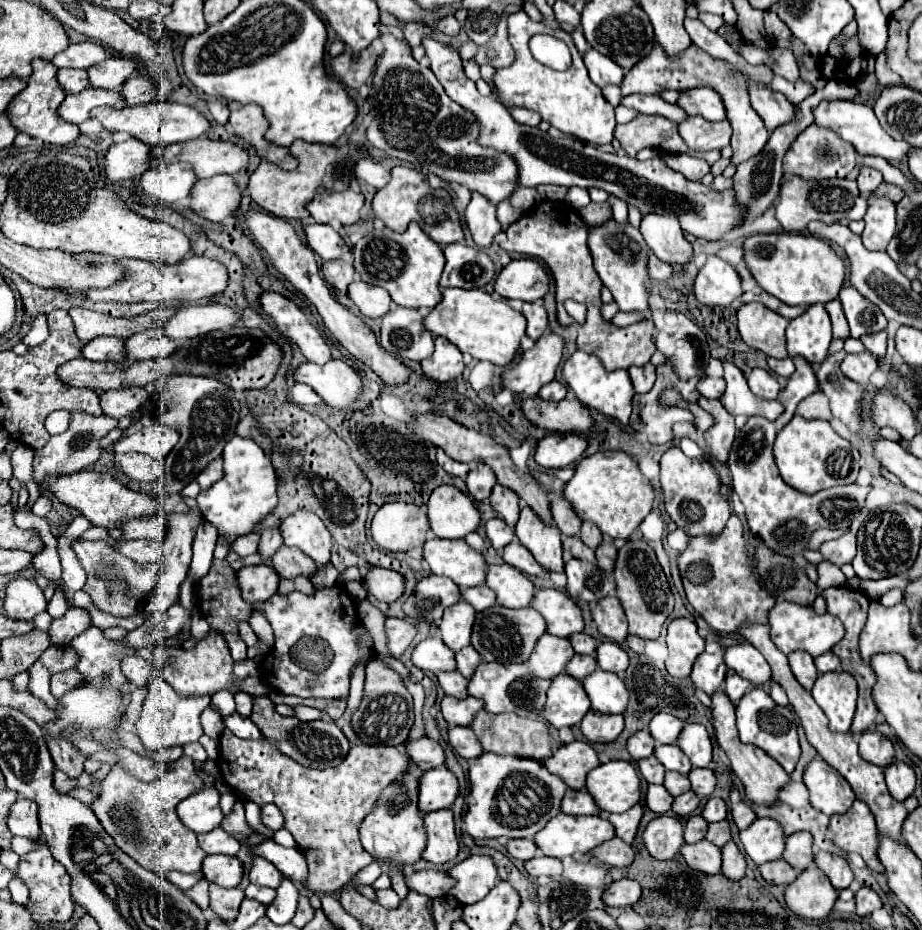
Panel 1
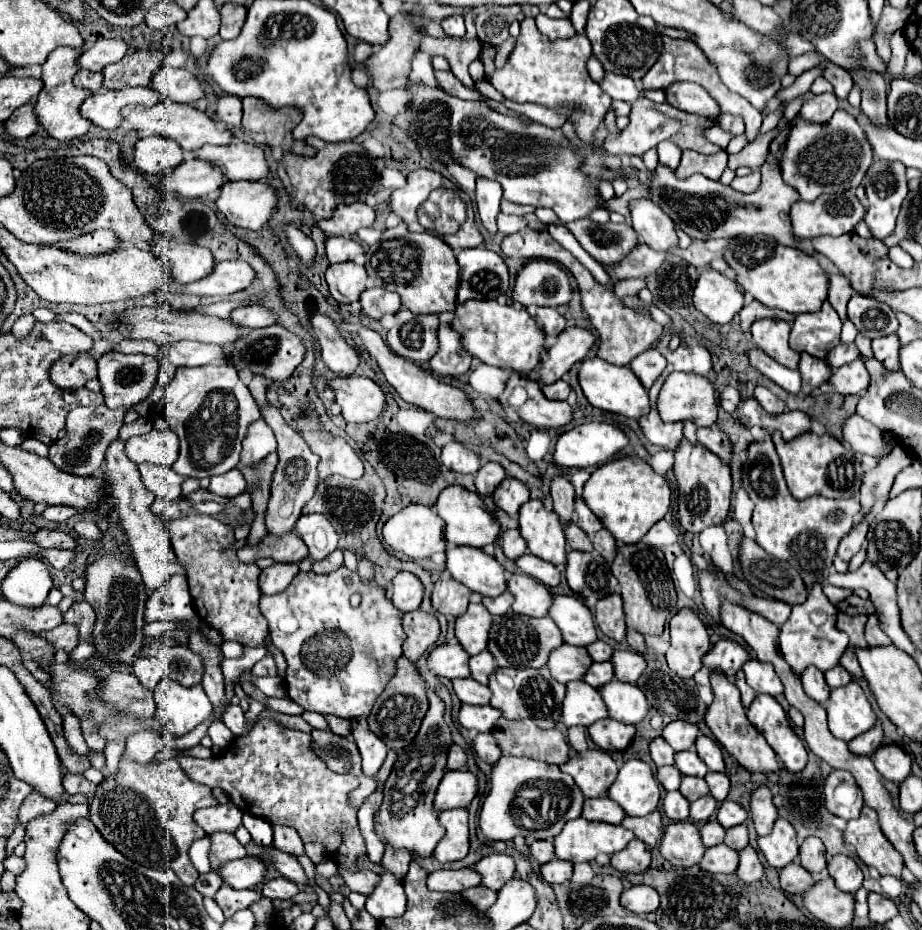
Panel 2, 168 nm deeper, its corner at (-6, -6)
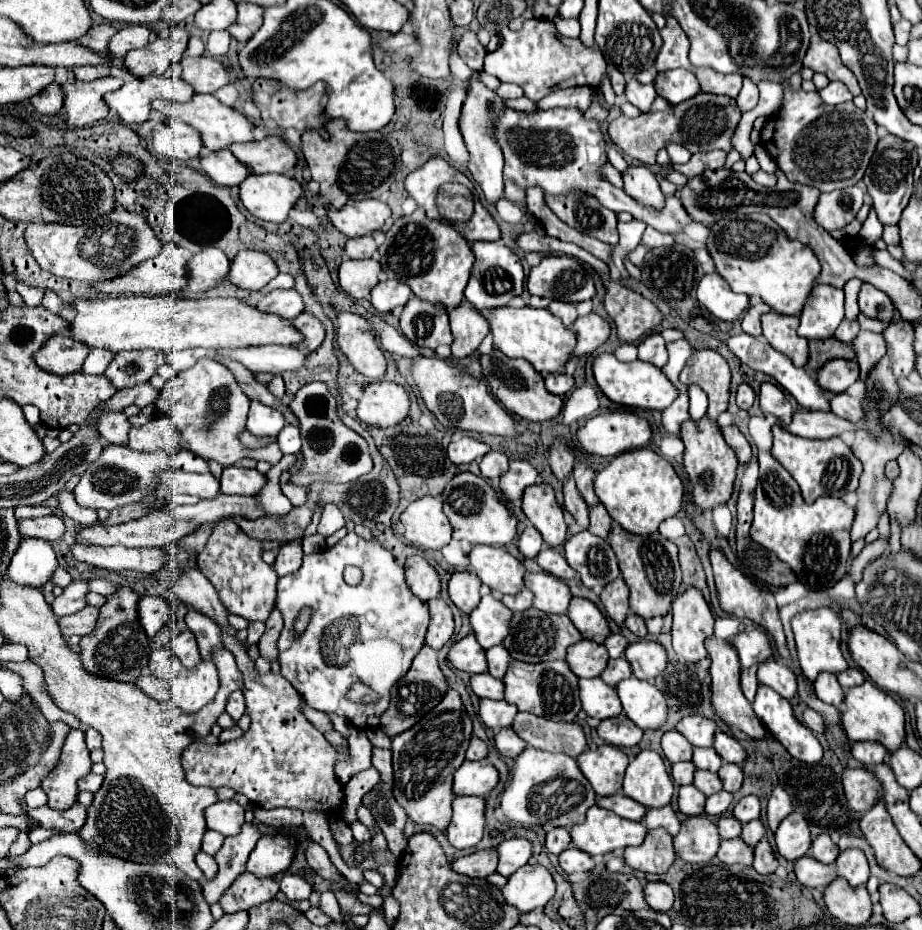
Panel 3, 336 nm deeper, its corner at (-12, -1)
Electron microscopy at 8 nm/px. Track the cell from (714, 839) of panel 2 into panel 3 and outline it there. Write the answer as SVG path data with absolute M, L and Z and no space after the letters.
M721 817L717 829L721 839L735 839L741 835L741 823L735 817Z

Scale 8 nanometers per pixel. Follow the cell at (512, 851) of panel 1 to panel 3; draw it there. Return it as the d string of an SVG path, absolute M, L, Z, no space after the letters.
M551 829L547 833L547 839L545 839L545 847L549 853L555 853L555 855L561 855L561 851L565 851L567 847L571 845L571 839L569 839L569 831L567 829Z

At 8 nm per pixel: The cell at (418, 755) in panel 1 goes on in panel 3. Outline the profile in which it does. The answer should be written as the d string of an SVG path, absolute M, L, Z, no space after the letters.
M473 737L469 743L469 749L467 749L467 759L479 761L479 759L485 759L485 755L487 755L487 745L481 739Z

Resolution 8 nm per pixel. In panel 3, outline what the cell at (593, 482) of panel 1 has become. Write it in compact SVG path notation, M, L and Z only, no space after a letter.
M635 449L617 455L595 477L595 495L609 515L633 535L651 535L663 519L673 517L681 509L683 483L673 465L651 449Z

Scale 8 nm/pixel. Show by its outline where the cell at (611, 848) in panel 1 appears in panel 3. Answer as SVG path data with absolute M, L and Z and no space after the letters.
M665 829L647 831L647 837L637 847L625 849L625 863L643 873L665 873L675 861L673 841Z

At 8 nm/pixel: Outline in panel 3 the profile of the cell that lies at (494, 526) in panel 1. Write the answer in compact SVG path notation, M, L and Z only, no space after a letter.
M533 525L525 527L525 531L519 535L517 547L519 547L521 555L525 555L525 557L535 557L535 555L541 551L541 547L543 547L541 533L539 533Z

